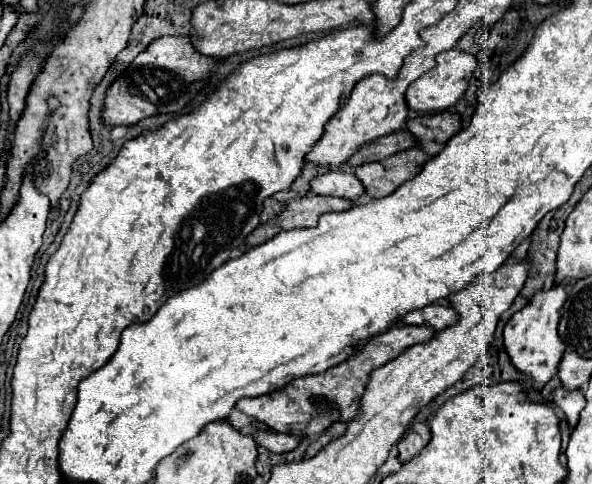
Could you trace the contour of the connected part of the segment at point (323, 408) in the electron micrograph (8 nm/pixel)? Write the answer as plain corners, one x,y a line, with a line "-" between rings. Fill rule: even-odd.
442,304
424,306
420,310
408,312
404,316
404,326
390,328
388,332
376,336
376,340
370,340
366,348
362,348
352,360
346,360
344,364
338,364
336,368
328,368
328,372
320,372
316,376
304,376
300,380
292,380
292,384
286,384
284,388
268,394
258,396
256,400
242,400
236,408
248,414
252,420
266,424
268,428
276,432
286,432
294,436
320,436
324,434
334,422
350,422
360,414
360,398
364,394
364,388
368,384
368,374
376,366
384,366
392,362
396,356
400,356
406,348
414,344
424,344
434,338
436,330
444,330
458,322
456,310
-
414,324
414,326
406,326
-
426,324
426,326
422,326

